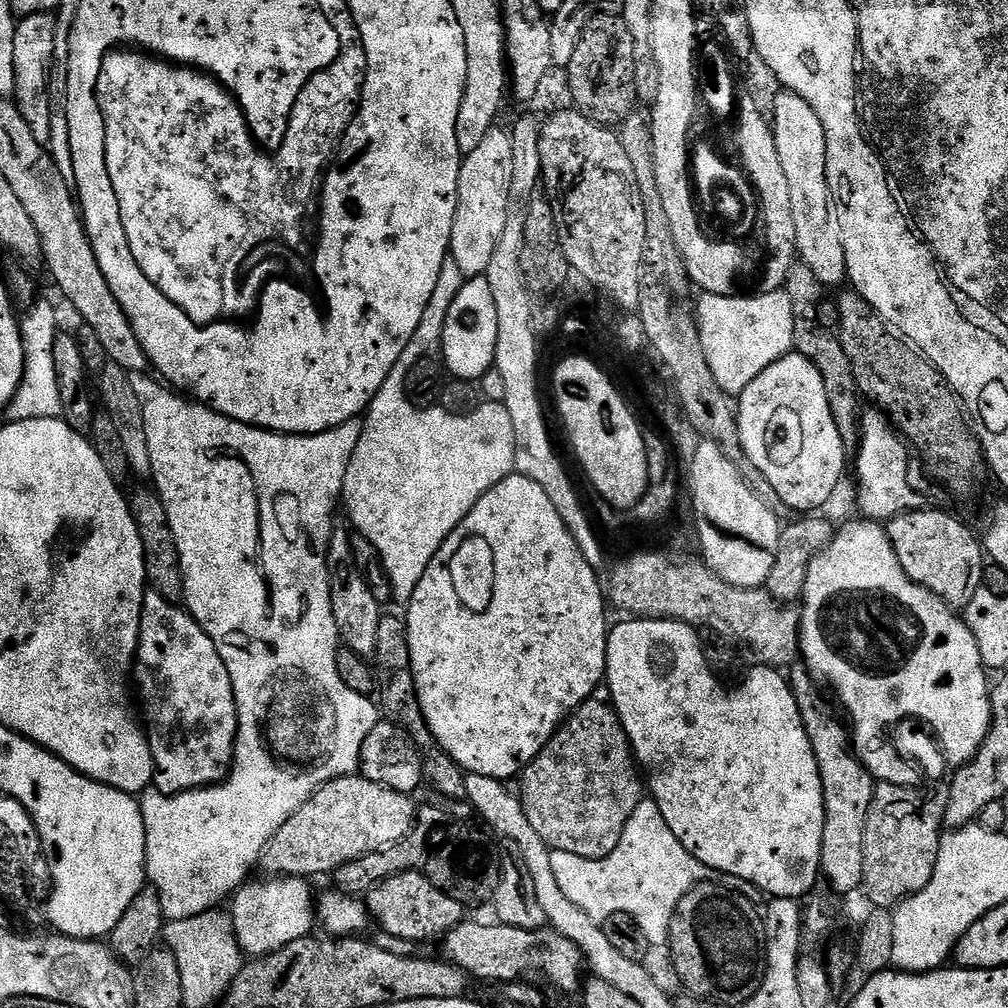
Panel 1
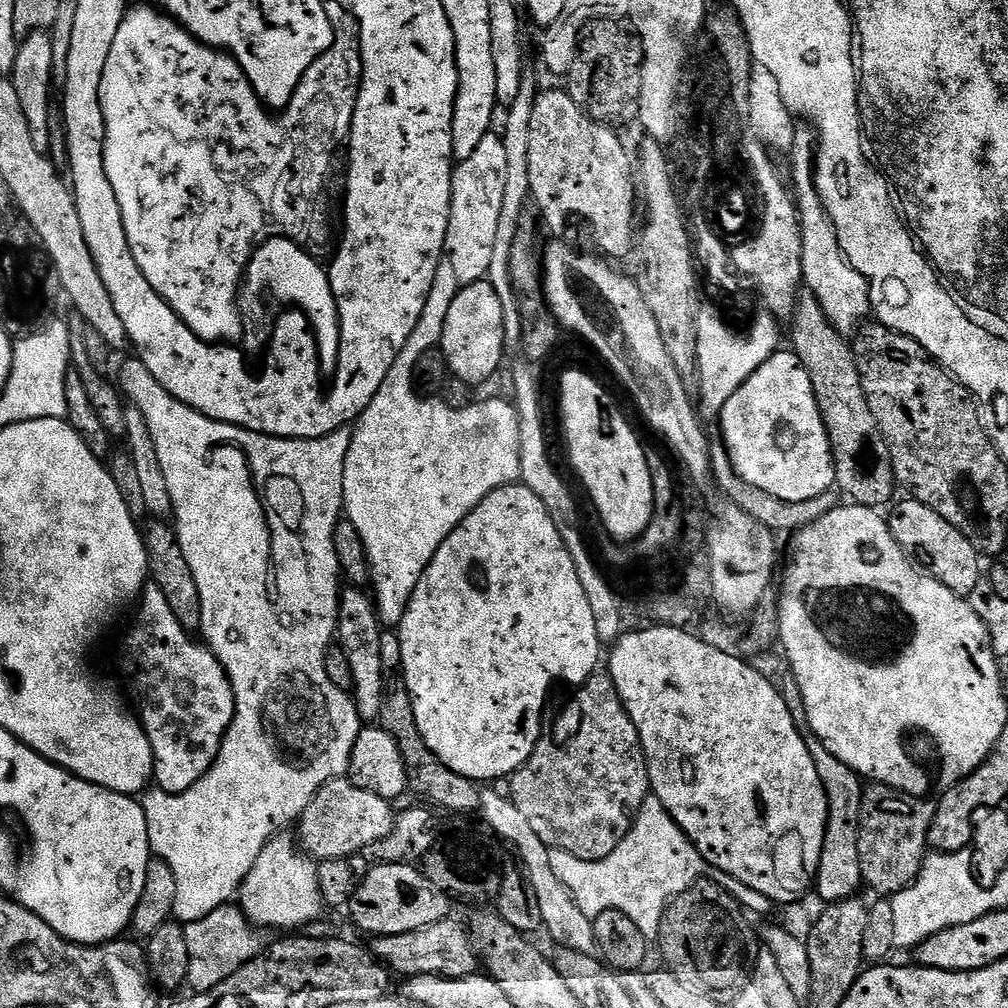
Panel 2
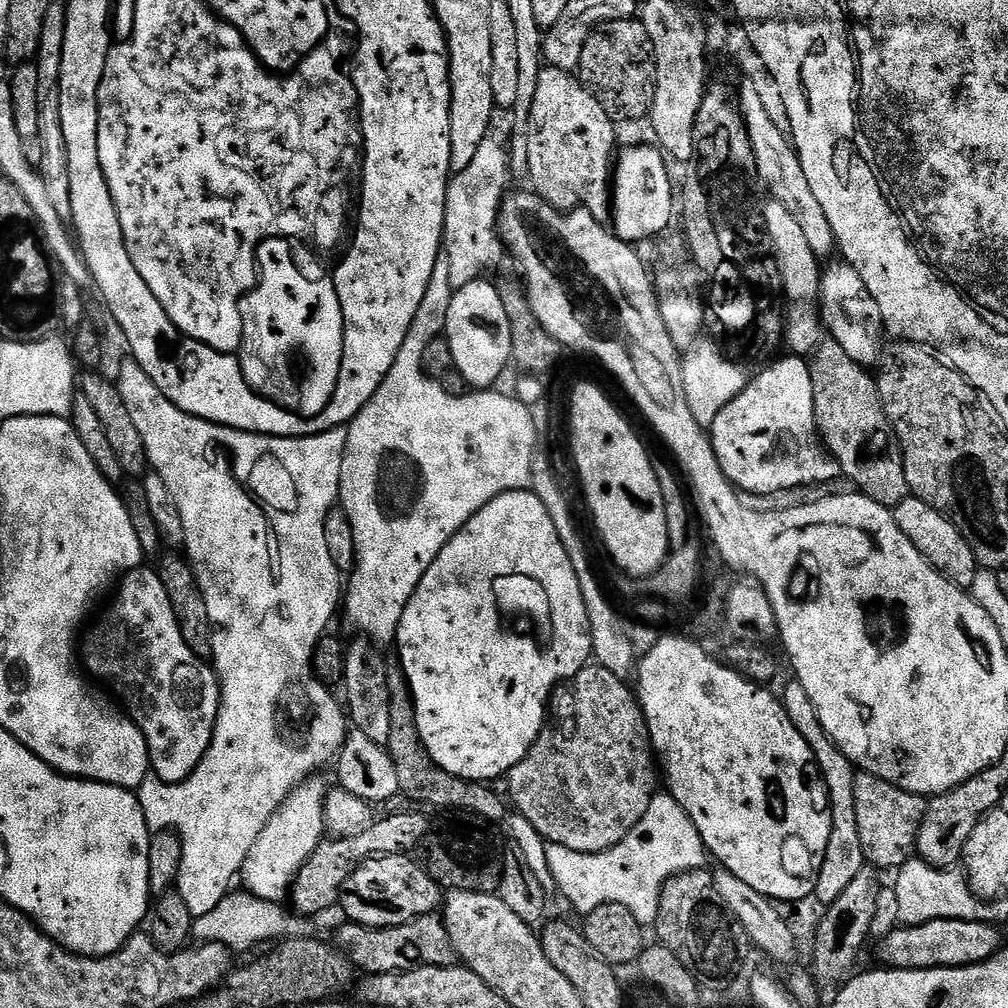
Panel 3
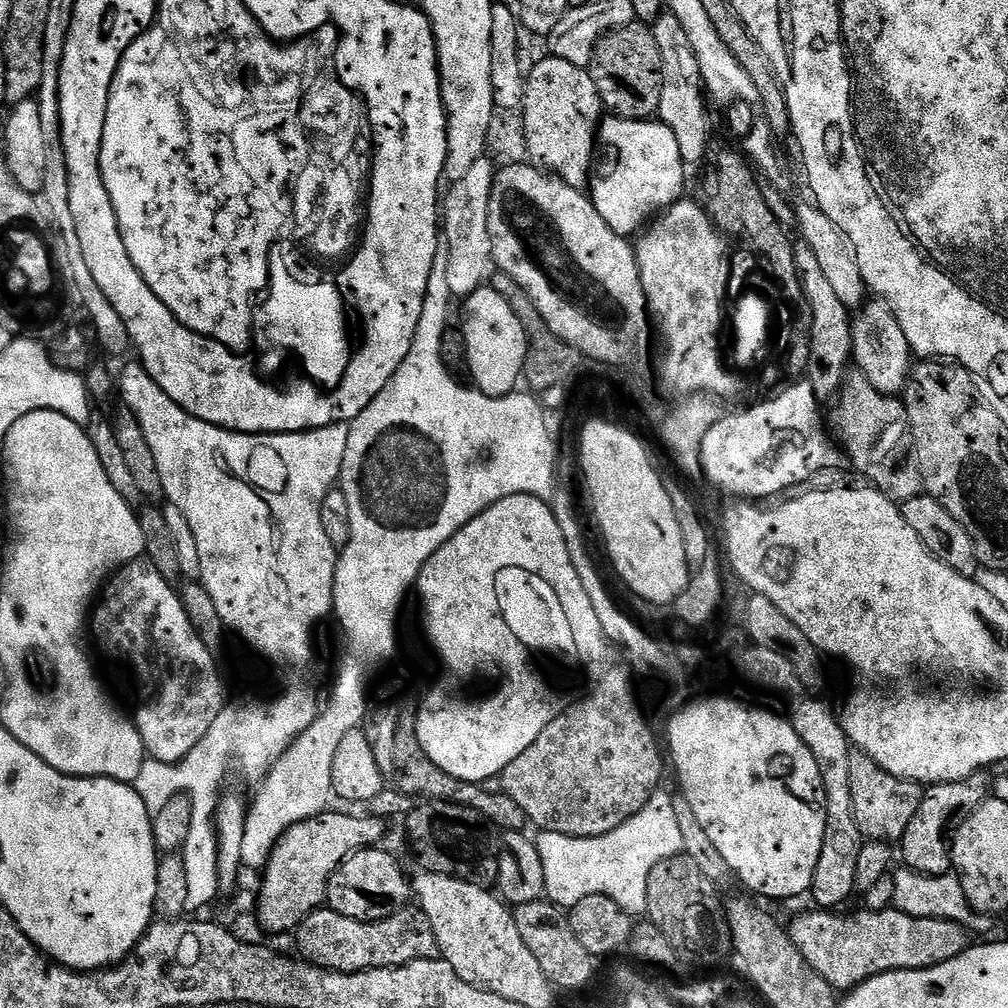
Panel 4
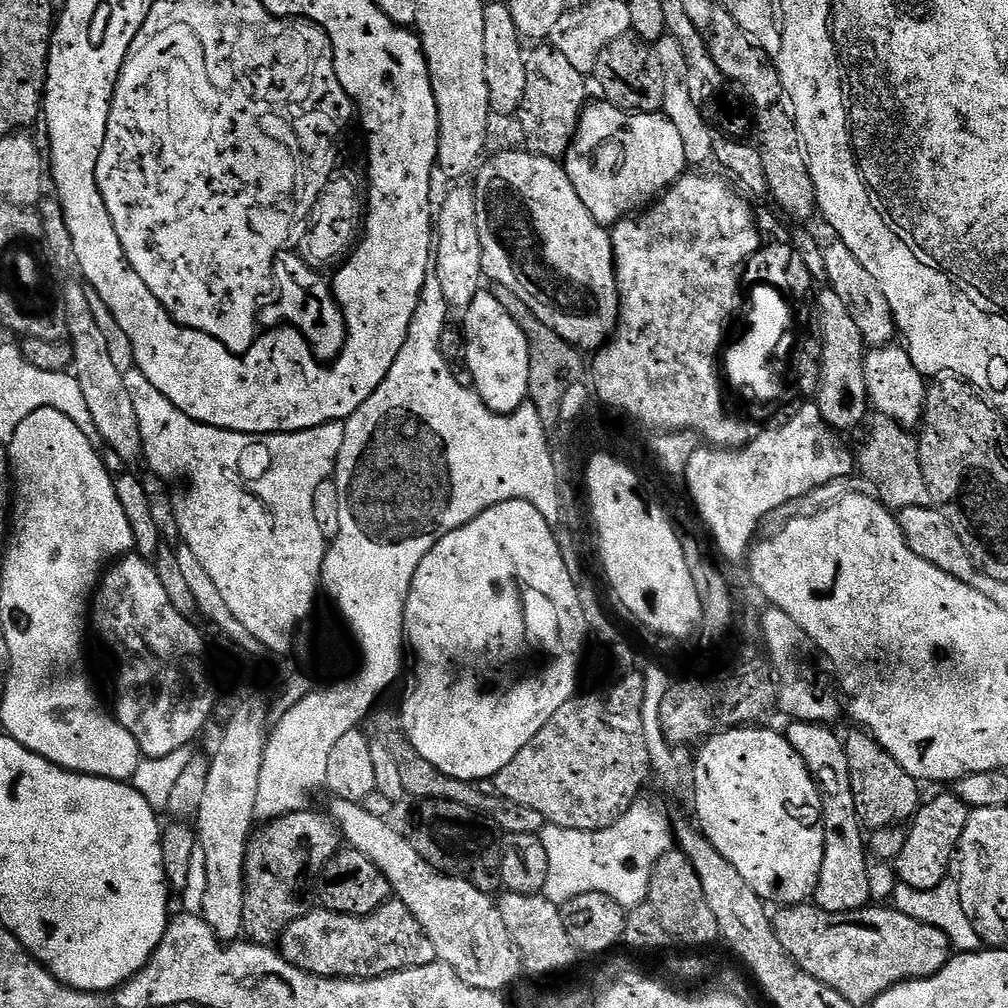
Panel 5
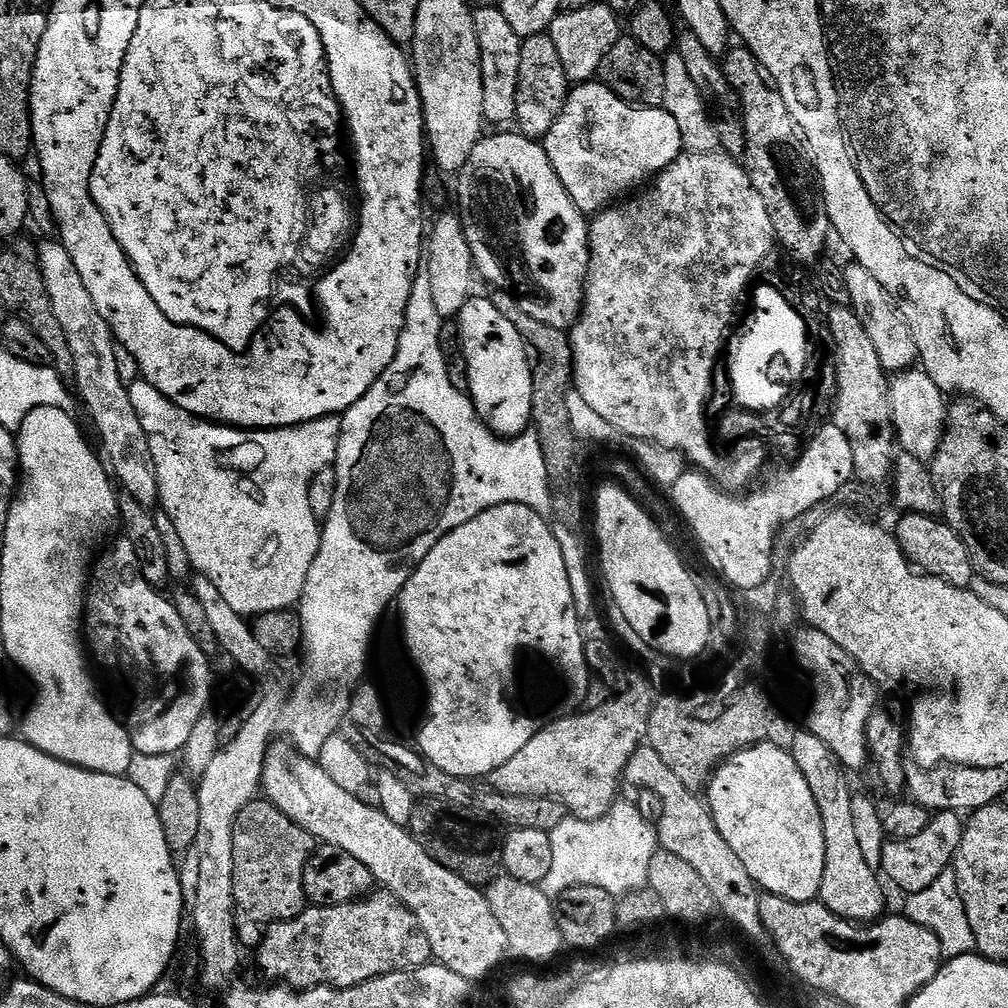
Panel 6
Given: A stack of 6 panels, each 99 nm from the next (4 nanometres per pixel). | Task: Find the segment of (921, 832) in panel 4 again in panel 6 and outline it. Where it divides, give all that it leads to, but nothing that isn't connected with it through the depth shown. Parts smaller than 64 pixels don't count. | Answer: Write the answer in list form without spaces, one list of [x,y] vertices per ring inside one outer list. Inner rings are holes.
[[[938,812],[929,819],[926,830],[909,840],[888,840],[882,850],[882,872],[889,876],[904,894],[926,890],[938,878],[949,871],[956,859],[956,851],[964,837],[965,821],[959,812]]]

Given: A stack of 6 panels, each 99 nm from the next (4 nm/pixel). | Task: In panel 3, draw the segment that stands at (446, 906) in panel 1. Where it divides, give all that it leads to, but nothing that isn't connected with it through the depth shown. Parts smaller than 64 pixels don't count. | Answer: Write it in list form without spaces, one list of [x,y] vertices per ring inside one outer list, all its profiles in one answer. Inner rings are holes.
[[[411,855],[407,856],[372,856],[364,860],[352,871],[348,881],[344,883],[344,891],[340,893],[339,907],[344,907],[344,912],[349,921],[361,924],[367,928],[393,928],[408,924],[423,916],[439,913],[442,908],[442,889],[440,885],[430,878],[423,863],[412,861]]]

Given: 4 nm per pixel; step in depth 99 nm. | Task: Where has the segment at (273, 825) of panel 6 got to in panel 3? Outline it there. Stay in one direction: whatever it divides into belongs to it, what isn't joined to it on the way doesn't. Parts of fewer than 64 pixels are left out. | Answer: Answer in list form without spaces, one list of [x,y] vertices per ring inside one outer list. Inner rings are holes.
[[[415,810],[408,814],[385,815],[362,834],[325,839],[296,875],[290,893],[291,907],[301,916],[316,918],[319,912],[337,907],[340,893],[344,891],[344,883],[364,860],[369,860],[372,856],[407,856],[415,853],[415,848],[417,851],[423,845],[424,837],[430,831],[430,823],[428,824],[427,818],[421,812],[423,811]]]

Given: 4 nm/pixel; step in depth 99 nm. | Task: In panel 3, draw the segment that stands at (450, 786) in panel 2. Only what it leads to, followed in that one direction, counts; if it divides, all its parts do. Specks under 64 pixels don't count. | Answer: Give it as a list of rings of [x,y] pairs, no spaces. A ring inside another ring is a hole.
[[[392,662],[388,665],[388,681],[390,682],[390,738],[386,749],[393,759],[394,769],[398,774],[399,793],[408,795],[417,806],[429,804],[432,808],[457,808],[457,813],[467,814],[472,818],[479,818],[489,822],[503,821],[505,797],[495,792],[495,787],[479,780],[463,780],[438,766],[434,758],[430,758],[424,749],[424,743],[418,730],[416,721],[416,703],[412,701],[413,685],[408,684],[404,677],[405,665]]]

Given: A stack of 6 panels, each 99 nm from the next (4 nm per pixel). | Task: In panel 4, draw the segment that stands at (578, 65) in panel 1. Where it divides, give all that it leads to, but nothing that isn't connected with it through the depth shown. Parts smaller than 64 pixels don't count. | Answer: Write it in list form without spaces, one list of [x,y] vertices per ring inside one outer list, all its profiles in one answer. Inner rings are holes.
[[[633,22],[606,33],[594,50],[590,65],[600,101],[611,115],[624,120],[651,120],[659,113],[662,98],[662,54],[651,27]]]

